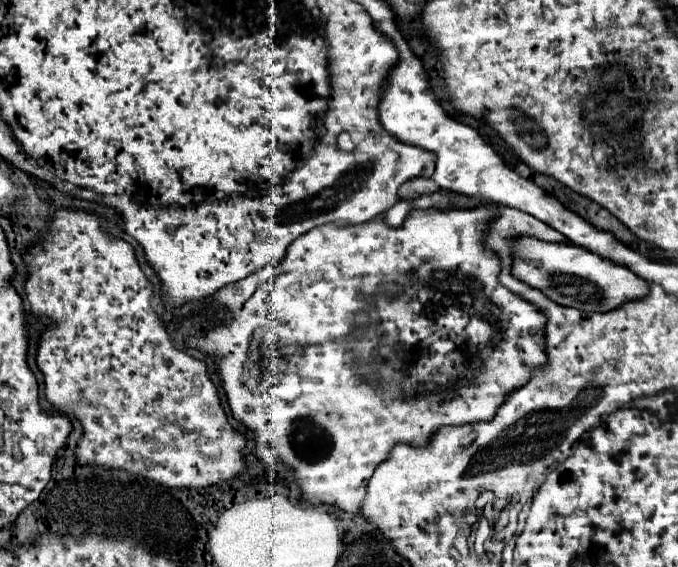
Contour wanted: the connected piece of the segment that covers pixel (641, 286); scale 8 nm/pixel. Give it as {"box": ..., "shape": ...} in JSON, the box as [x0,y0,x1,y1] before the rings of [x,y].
{"box":[513,238,649,312],"shape":[[[517,238],[513,252],[515,278],[527,282],[533,288],[539,288],[561,306],[571,306],[583,312],[607,312],[619,308],[619,304],[641,300],[649,294],[647,282],[643,282],[631,270],[607,262],[605,258],[579,246],[549,244],[535,238]]]}

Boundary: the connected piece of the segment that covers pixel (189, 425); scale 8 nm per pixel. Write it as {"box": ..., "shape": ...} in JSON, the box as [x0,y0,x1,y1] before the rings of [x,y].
{"box":[23,210,245,488],"shape":[[[59,210],[57,216],[51,220],[51,228],[49,228],[45,240],[47,242],[41,242],[39,246],[33,246],[31,252],[23,256],[27,268],[31,270],[29,278],[27,278],[27,284],[25,284],[27,298],[31,302],[31,310],[33,310],[33,314],[47,316],[53,322],[53,326],[49,330],[45,330],[40,337],[36,362],[39,370],[45,374],[47,400],[57,410],[61,410],[65,414],[75,414],[79,418],[79,422],[85,426],[85,436],[83,436],[83,440],[79,442],[79,446],[75,450],[79,462],[83,462],[83,464],[101,464],[101,466],[107,466],[107,468],[127,470],[131,474],[155,480],[155,482],[171,486],[171,488],[205,488],[205,486],[217,484],[219,480],[229,480],[235,474],[243,472],[245,462],[243,462],[241,450],[245,448],[245,434],[233,430],[231,424],[227,422],[227,416],[225,416],[225,412],[219,404],[219,398],[217,398],[217,388],[207,376],[207,366],[203,362],[199,362],[197,358],[191,358],[189,354],[179,352],[171,344],[171,338],[165,330],[165,324],[151,310],[153,288],[151,288],[149,280],[145,278],[143,270],[139,268],[133,248],[127,242],[123,242],[121,238],[107,236],[101,230],[99,216],[89,214],[89,212],[81,212],[81,210],[79,212]]]}

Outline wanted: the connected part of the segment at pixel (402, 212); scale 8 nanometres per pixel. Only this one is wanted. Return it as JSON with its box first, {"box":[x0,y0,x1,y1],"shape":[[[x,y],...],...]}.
{"box":[385,206,409,226],"shape":[[[391,206],[391,210],[385,212],[385,222],[389,226],[401,226],[407,214],[409,214],[409,206]]]}

